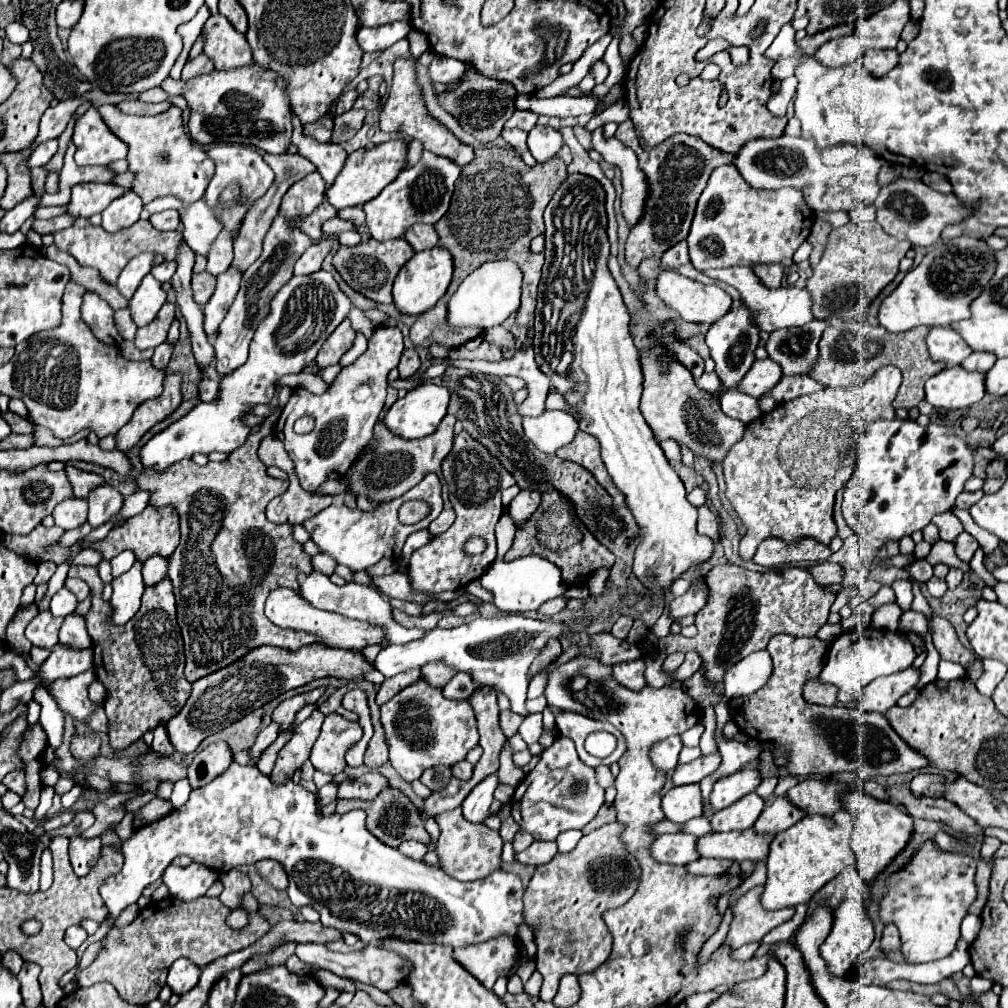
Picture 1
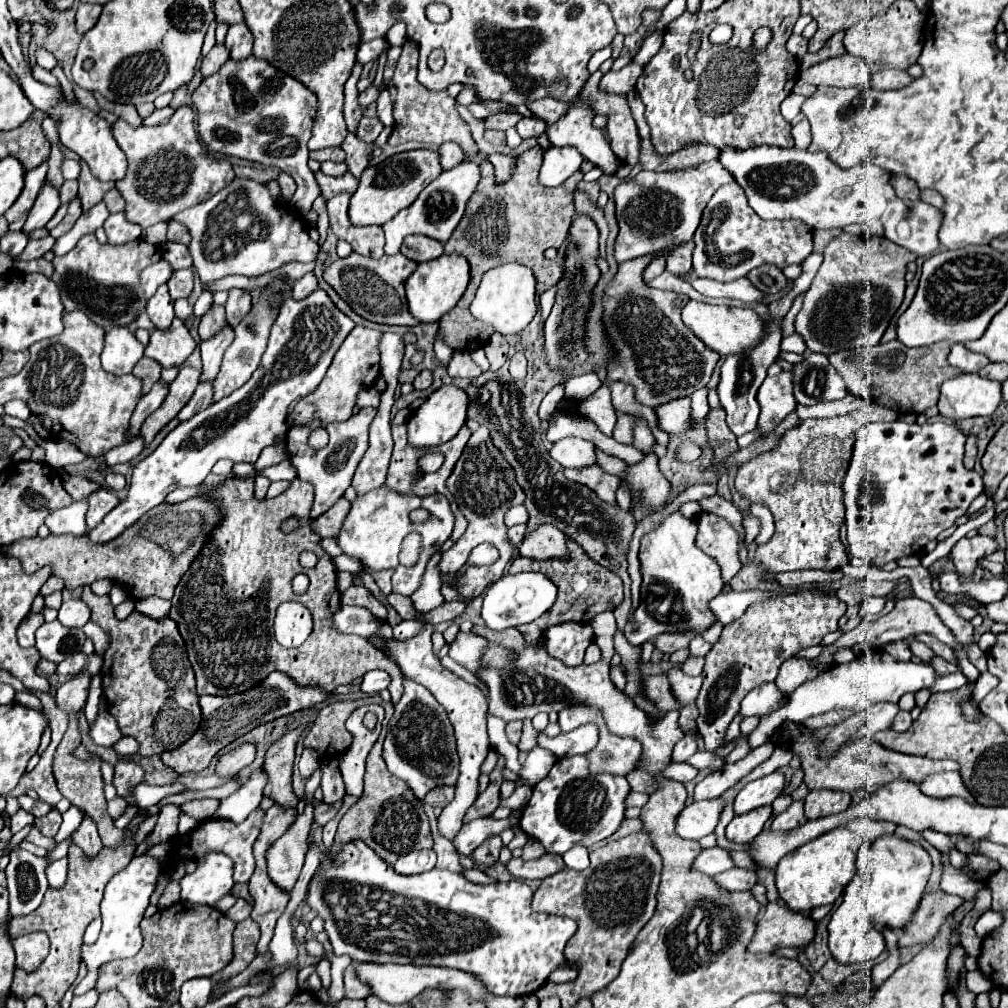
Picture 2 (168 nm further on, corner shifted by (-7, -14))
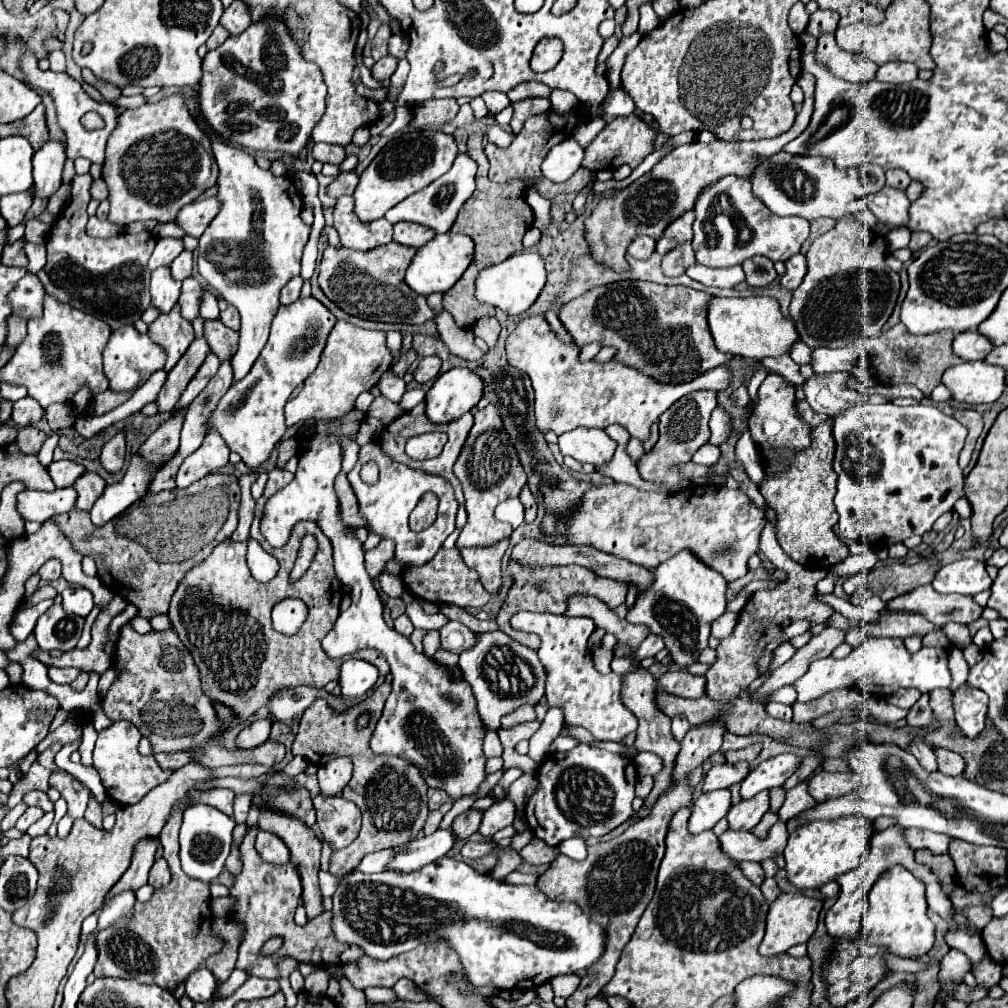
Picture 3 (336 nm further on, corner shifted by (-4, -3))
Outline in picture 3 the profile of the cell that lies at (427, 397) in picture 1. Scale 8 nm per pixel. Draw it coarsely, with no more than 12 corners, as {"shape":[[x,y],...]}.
{"shape":[[450,369],[426,393],[426,417],[450,423],[472,411],[484,383]]}

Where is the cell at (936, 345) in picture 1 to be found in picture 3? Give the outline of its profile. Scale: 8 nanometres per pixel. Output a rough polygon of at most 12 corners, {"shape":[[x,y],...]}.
{"shape":[[978,331],[956,335],[952,347],[964,361],[984,359],[994,349]]}

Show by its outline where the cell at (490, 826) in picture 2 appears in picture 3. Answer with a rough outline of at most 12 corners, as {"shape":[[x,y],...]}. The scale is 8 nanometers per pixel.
{"shape":[[434,831],[406,843],[386,865],[414,873],[448,855],[454,833]]}

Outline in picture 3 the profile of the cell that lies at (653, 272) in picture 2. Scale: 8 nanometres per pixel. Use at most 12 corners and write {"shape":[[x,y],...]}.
{"shape":[[636,237],[630,255],[648,259],[654,253],[652,237]]}

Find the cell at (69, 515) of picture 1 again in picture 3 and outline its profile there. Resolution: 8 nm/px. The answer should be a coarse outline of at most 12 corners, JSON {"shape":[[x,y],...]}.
{"shape":[[72,487],[20,491],[16,509],[24,521],[46,521],[76,503]]}

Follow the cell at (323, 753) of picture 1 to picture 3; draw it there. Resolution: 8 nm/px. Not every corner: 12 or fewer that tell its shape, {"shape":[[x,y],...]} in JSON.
{"shape":[[340,797],[314,799],[322,839],[334,849],[352,843],[360,811]]}

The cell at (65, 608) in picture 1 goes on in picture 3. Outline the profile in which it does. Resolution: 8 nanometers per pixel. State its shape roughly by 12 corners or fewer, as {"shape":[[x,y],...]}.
{"shape":[[84,587],[62,591],[62,605],[86,617],[94,607],[92,593]]}

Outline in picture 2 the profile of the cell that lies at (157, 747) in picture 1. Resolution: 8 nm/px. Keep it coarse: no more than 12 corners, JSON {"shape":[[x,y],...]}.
{"shape":[[167,804],[159,812],[149,840],[137,846],[143,854],[149,846],[167,842],[177,834],[179,806]]}

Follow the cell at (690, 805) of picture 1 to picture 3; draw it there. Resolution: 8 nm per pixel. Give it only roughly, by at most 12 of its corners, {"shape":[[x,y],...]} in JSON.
{"shape":[[730,791],[702,793],[692,807],[690,833],[712,829],[730,809]]}

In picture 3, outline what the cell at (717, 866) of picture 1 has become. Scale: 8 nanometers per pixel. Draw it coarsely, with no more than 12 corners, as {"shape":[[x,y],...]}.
{"shape":[[742,861],[744,873],[754,885],[762,885],[764,869],[760,863]]}

